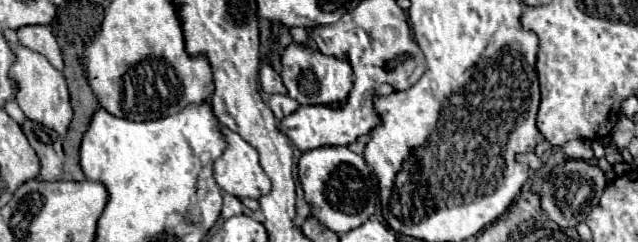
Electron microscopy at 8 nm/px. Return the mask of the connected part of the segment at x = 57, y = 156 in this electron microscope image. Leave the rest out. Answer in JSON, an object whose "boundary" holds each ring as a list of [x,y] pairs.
{"boundary":[[[25,120],[21,124],[21,130],[41,160],[39,176],[43,180],[59,180],[61,162],[63,162],[61,136],[55,130],[49,130],[47,126],[41,126],[39,122],[33,122],[33,120]]]}

